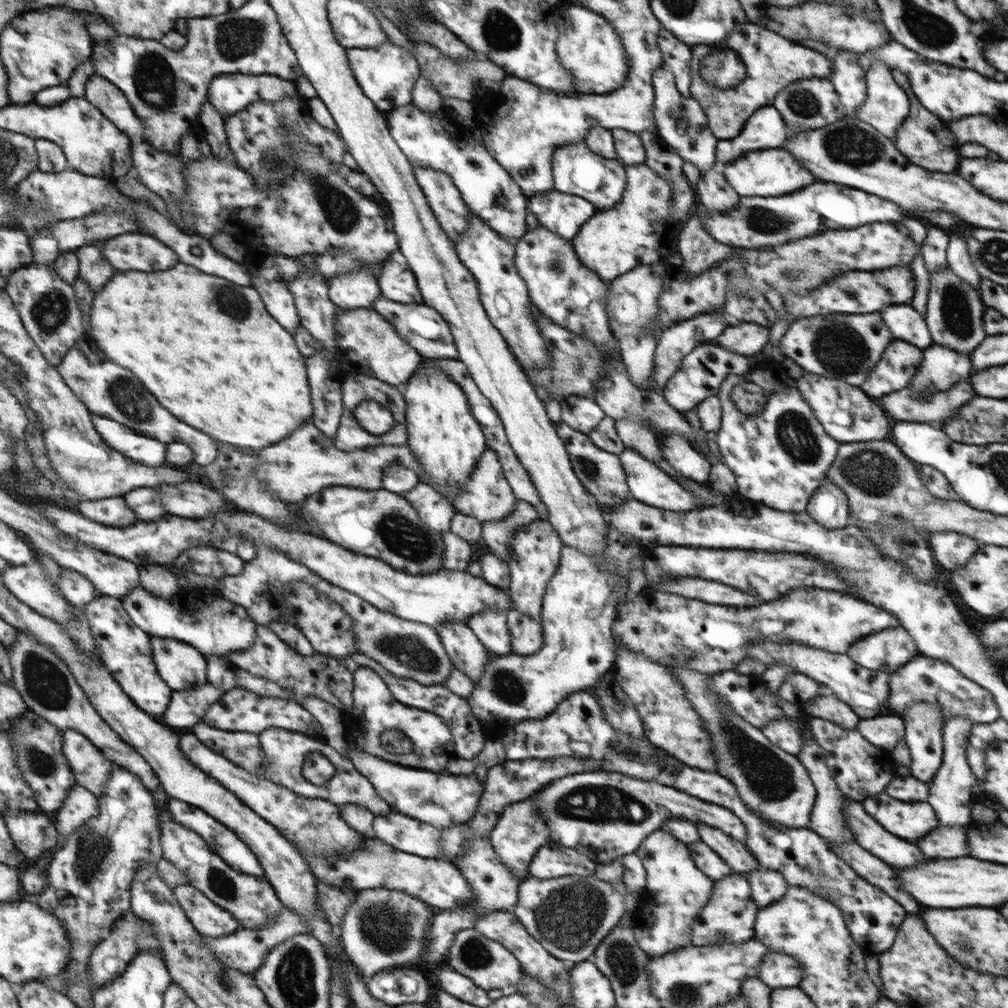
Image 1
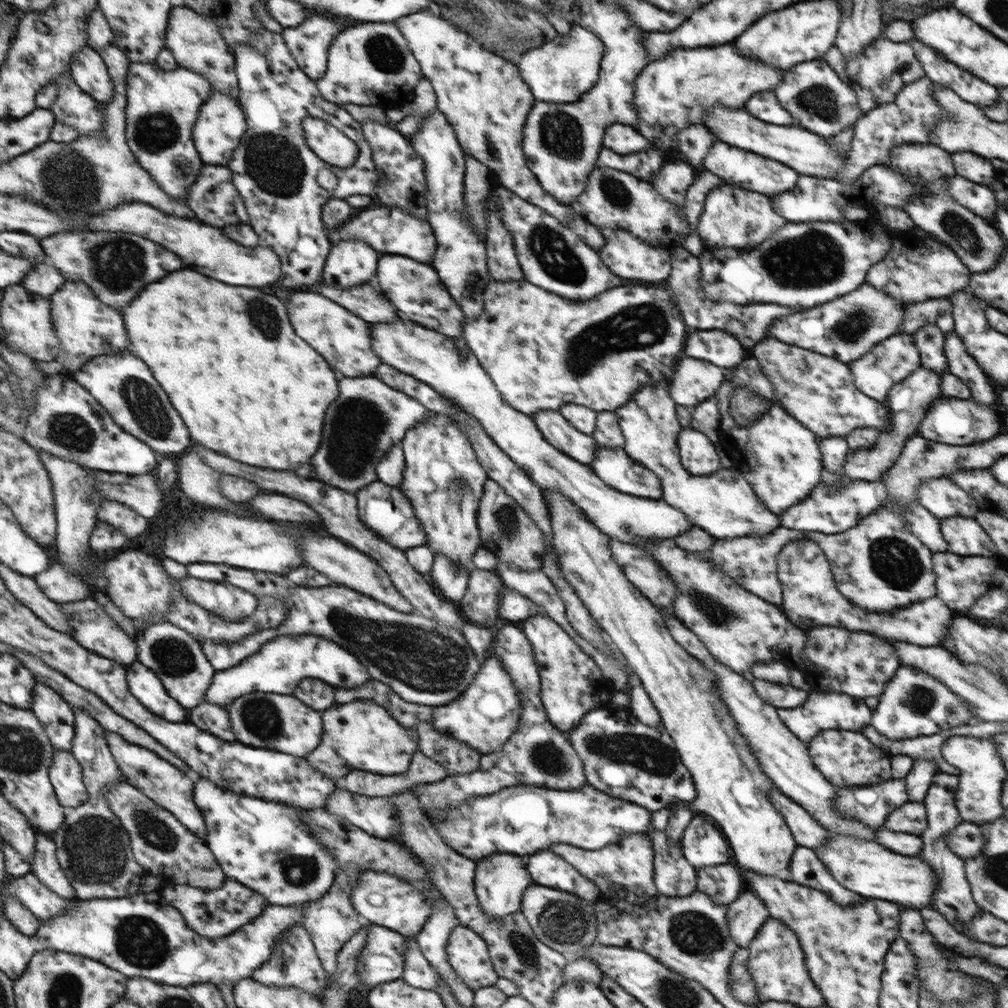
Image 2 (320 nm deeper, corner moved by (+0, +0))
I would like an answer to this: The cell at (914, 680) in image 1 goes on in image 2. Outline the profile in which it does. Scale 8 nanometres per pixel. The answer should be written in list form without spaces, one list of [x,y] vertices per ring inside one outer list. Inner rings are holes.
[[[907,665],[899,666],[878,696],[877,705],[870,716],[870,725],[889,740],[929,736],[951,727],[978,722],[976,716],[954,691],[942,682]]]

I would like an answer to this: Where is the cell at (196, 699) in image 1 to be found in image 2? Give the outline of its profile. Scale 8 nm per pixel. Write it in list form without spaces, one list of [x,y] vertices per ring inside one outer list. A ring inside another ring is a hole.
[[[312,634],[283,635],[278,636],[274,641],[265,643],[259,652],[249,655],[249,658],[243,660],[238,666],[217,672],[214,684],[210,686],[206,698],[210,703],[227,707],[235,698],[243,697],[253,692],[295,695],[296,689],[302,684],[304,678],[320,678],[336,688],[353,689],[370,680],[370,674],[359,662],[359,658],[351,654],[351,651],[342,647],[338,642]]]

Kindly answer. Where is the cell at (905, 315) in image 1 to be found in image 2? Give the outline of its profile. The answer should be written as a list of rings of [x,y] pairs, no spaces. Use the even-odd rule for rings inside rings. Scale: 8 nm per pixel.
[[[924,324],[913,335],[913,344],[920,356],[920,366],[933,372],[945,373],[948,360],[944,354],[945,335],[934,324]]]

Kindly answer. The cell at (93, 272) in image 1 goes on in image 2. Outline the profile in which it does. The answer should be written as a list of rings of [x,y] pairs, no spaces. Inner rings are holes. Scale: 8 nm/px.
[[[67,280],[49,299],[52,302],[54,327],[60,340],[60,351],[56,360],[62,362],[69,372],[78,372],[96,356],[115,356],[129,346],[129,334],[123,316],[113,310],[112,306],[99,300],[86,282]]]

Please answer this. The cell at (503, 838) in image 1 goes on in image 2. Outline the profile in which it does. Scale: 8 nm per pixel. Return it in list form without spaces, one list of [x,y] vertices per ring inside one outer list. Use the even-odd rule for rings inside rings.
[[[495,852],[473,862],[474,894],[481,909],[488,918],[499,918],[522,909],[522,896],[531,882],[526,870],[525,857],[509,852]]]

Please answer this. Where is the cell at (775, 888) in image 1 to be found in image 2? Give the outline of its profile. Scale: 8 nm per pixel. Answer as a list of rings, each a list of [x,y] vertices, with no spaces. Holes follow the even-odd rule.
[[[744,889],[739,898],[727,905],[727,927],[739,949],[749,945],[767,918],[769,916],[765,905],[748,889]]]

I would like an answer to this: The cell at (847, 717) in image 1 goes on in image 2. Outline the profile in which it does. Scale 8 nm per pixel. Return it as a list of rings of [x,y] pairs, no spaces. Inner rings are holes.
[[[761,679],[753,680],[753,687],[763,702],[778,708],[795,708],[807,698],[809,692],[796,689],[791,685],[775,684]]]

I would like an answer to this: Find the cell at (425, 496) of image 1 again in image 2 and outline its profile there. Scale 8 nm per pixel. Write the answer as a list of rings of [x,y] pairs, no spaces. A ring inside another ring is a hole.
[[[373,481],[356,491],[355,495],[356,508],[359,510],[358,520],[383,542],[401,551],[426,544],[426,532],[419,520],[415,519],[413,506],[398,487]]]

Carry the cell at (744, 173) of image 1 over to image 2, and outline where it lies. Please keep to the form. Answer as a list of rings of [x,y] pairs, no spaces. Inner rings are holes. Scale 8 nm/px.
[[[715,142],[707,152],[702,162],[705,171],[716,174],[725,181],[725,184],[763,195],[777,195],[789,191],[797,186],[798,171],[785,166],[782,162],[773,162],[762,155],[751,151],[741,150],[736,146],[729,146],[724,142]]]

